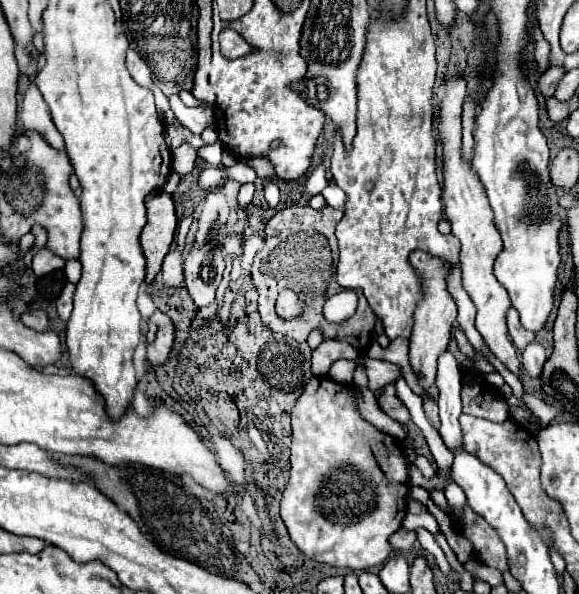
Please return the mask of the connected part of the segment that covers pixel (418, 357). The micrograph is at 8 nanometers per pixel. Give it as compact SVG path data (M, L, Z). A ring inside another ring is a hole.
M414 251L410 255L410 263L424 277L424 301L418 305L418 309L414 313L414 329L412 329L412 337L410 337L410 365L412 365L414 373L422 379L420 387L424 387L424 391L426 391L435 383L438 357L446 351L452 325L456 323L456 303L450 297L450 293L446 291L446 277L452 267L422 251Z

